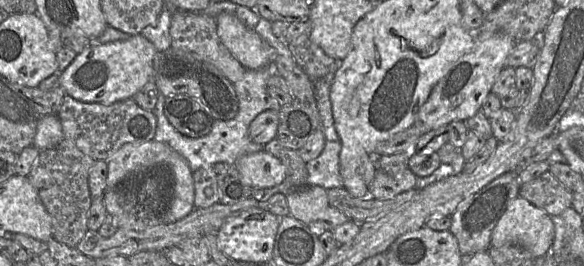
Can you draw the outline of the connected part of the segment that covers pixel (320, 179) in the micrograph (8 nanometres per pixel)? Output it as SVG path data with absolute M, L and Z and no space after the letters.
M326 140L321 154L306 163L307 185L320 186L326 190L343 188L339 163L340 151L341 143L339 141Z

